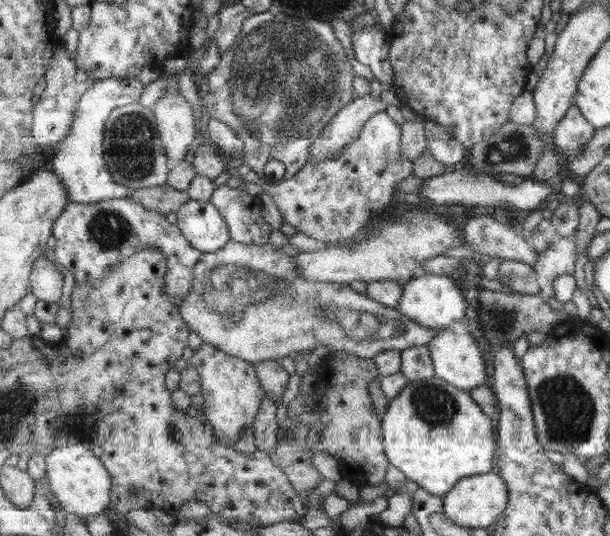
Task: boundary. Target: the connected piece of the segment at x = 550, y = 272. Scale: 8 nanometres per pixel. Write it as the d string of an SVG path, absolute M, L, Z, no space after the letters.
M553 233L549 247L539 252L536 262L531 265L537 275L536 283L543 289L552 279L560 275L572 275L575 263L574 237Z

